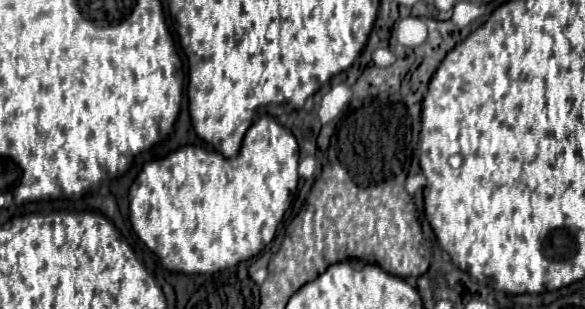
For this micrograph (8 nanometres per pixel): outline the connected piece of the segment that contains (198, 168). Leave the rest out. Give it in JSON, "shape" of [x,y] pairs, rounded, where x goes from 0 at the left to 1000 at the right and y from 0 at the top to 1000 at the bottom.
{"shape":[[[443,379],[419,430],[409,502],[381,508],[337,469],[316,469],[279,515],[251,521],[221,612],[224,728],[238,773],[275,832],[289,877],[303,883],[371,883],[446,819],[470,767],[484,689],[508,618],[508,450],[470,379]]]}

